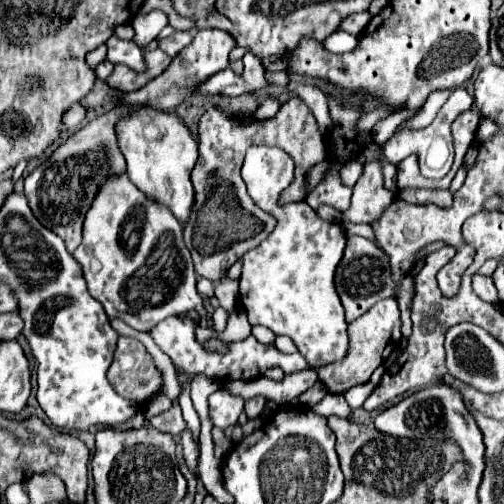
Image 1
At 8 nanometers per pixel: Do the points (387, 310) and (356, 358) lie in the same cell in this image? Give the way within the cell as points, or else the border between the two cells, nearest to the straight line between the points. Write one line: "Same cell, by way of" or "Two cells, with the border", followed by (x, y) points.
Same cell, by way of (379, 337)

